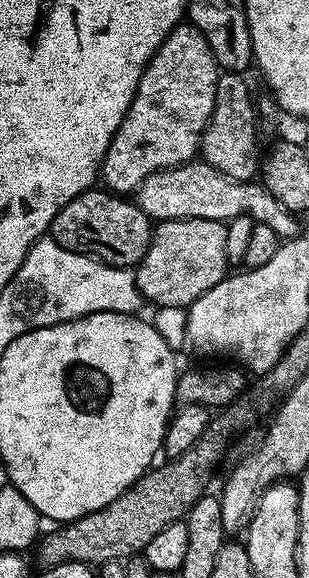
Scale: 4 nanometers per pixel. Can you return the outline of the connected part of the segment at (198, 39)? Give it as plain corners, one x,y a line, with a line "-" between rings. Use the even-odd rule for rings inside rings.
183,21
172,29
172,33
168,33
166,40
150,58
150,64
144,69
132,105
124,121
116,129
106,156
102,159
100,179
101,182
106,182
103,183
105,190
123,197
129,196
137,192
138,186
152,173
189,163
199,154
202,133
216,101
219,74
220,68
204,33
200,33
200,29
196,29
193,23

